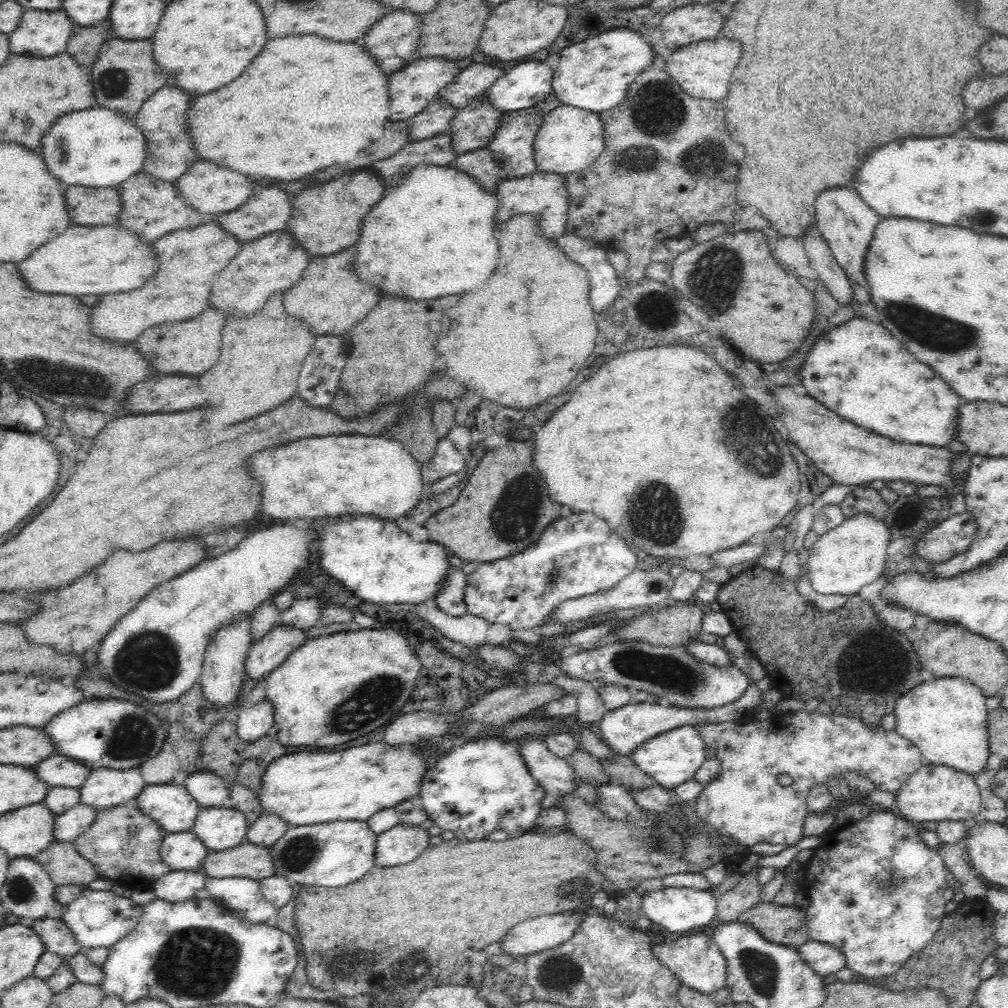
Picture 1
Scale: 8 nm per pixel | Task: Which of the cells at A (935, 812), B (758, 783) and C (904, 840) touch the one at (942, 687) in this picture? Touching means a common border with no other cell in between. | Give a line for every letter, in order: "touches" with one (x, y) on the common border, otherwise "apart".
A: touches (949, 767)
B: touches (910, 743)
C: apart

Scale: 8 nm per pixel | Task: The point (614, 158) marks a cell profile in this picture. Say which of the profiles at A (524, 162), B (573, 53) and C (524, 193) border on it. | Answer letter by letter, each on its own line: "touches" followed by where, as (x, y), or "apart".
A: apart
B: touches (628, 86)
C: touches (568, 202)

